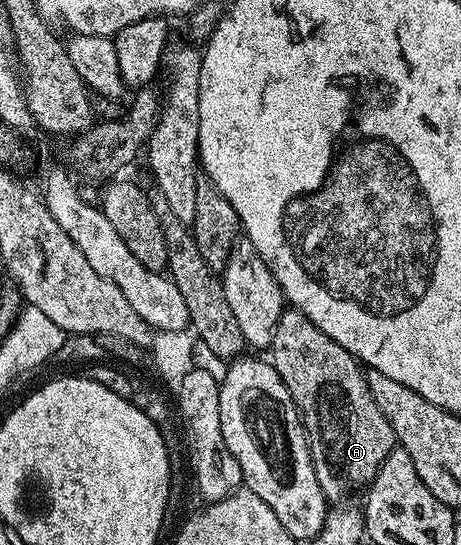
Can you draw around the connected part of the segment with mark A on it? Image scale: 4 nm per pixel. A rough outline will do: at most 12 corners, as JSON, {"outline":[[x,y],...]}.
{"outline":[[301,311],[270,362],[300,409],[329,504],[398,444],[360,360]]}

